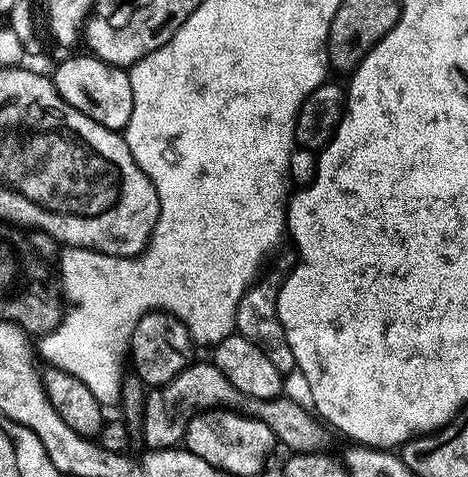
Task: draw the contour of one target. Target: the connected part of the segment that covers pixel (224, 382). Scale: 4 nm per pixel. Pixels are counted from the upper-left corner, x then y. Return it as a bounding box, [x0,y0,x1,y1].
[144,362,321,453]

